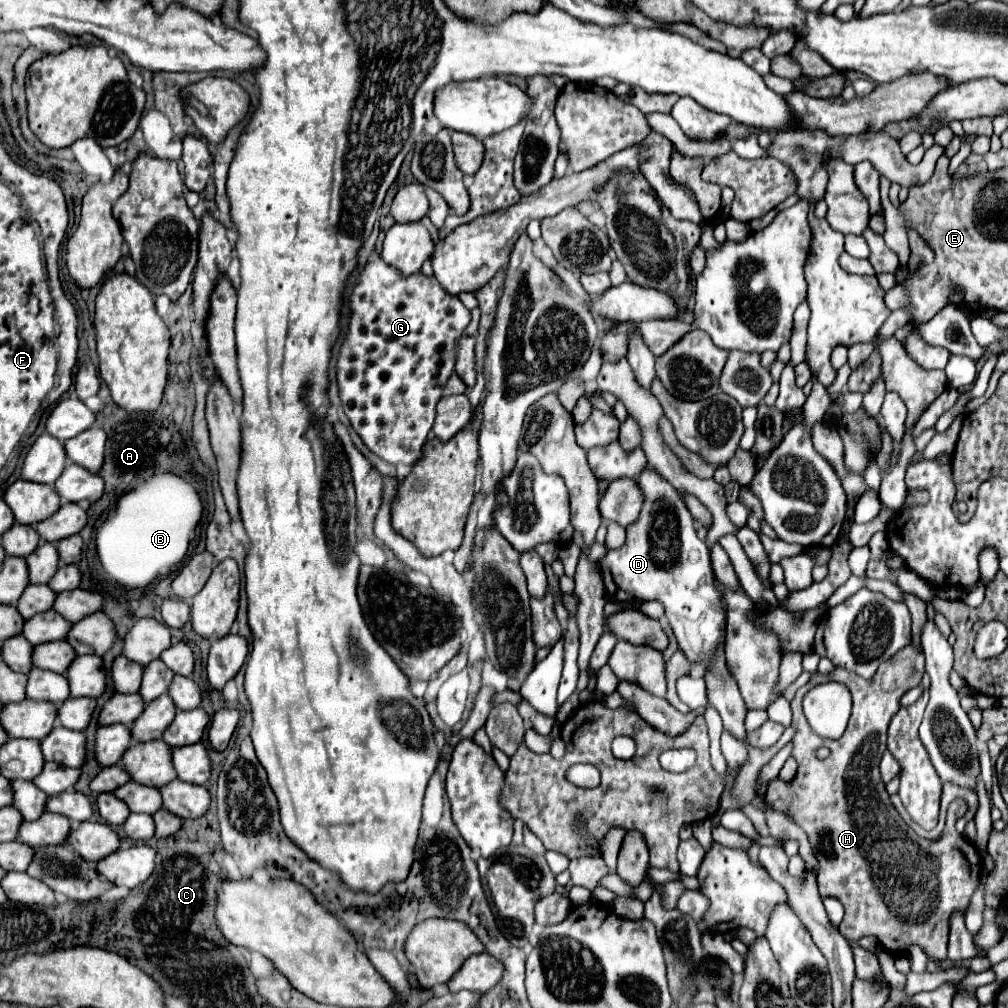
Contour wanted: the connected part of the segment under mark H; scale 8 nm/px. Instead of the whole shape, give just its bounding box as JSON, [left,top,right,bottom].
[767,644,981,960]

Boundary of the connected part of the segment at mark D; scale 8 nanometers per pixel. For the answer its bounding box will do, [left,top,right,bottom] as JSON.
[595,468,727,670]

